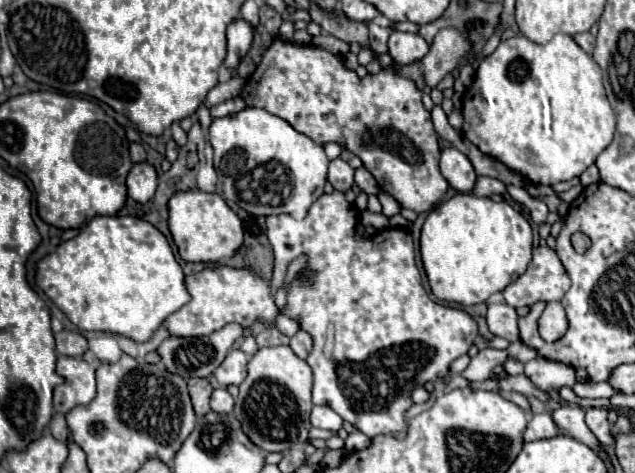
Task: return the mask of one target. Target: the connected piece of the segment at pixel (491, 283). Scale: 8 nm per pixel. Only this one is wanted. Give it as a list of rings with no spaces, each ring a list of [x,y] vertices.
[[[458,193],[428,213],[420,237],[420,255],[430,289],[440,301],[476,305],[488,301],[490,295],[504,291],[506,285],[526,271],[532,259],[532,229],[530,223],[506,201],[496,203],[488,197],[476,197],[474,193]]]

